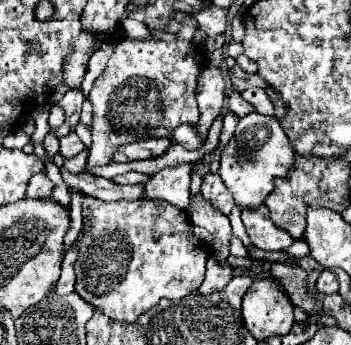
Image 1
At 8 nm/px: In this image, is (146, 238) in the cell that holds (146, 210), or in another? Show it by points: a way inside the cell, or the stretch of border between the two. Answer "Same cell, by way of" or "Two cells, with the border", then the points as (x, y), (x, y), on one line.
Same cell, by way of (148, 224)

